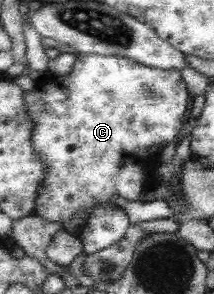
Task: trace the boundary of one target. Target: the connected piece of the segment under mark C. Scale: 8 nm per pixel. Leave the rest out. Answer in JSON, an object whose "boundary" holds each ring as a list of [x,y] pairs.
{"boundary":[[[79,53],[69,74],[51,76],[50,81],[51,84],[43,78],[37,80],[37,86],[25,95],[34,153],[44,167],[33,214],[62,223],[65,228],[66,222],[82,210],[88,214],[86,220],[99,208],[123,210],[114,203],[116,198],[142,202],[141,197],[148,188],[159,182],[155,168],[161,151],[183,130],[184,117],[190,107],[192,97],[181,70],[152,68],[128,57]]]}

